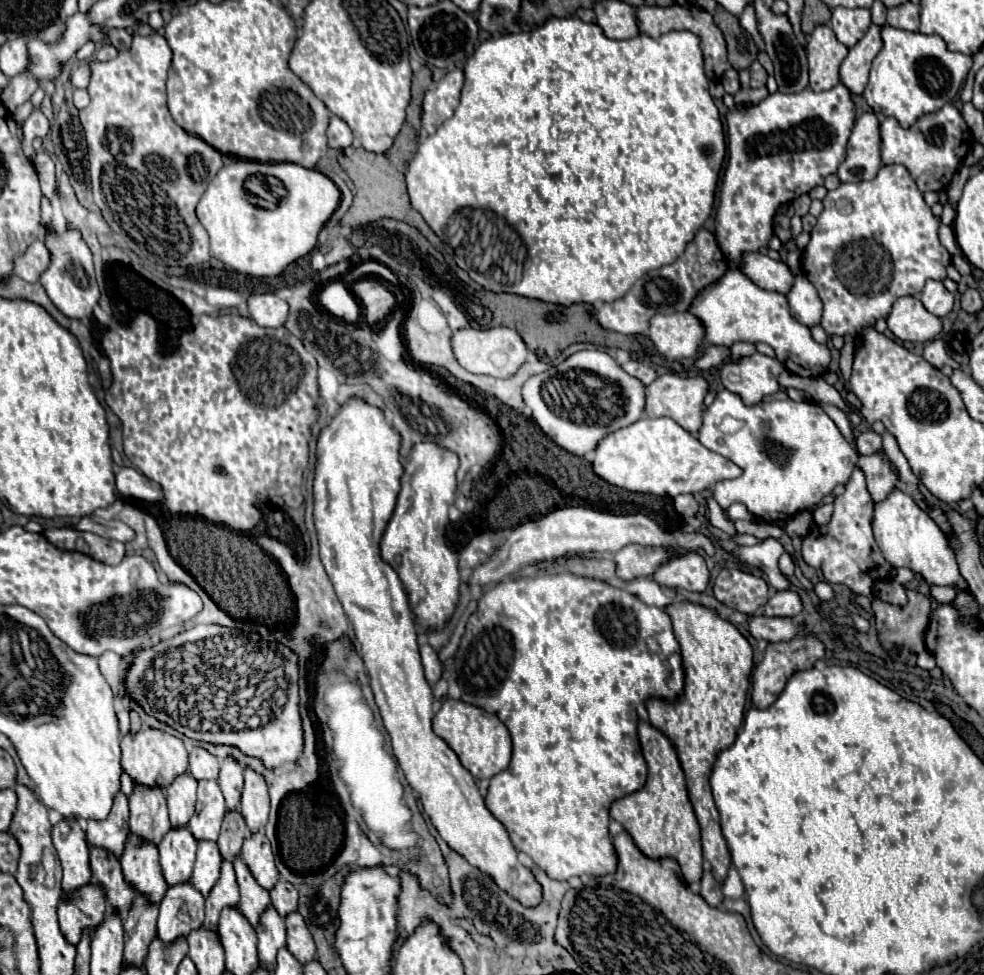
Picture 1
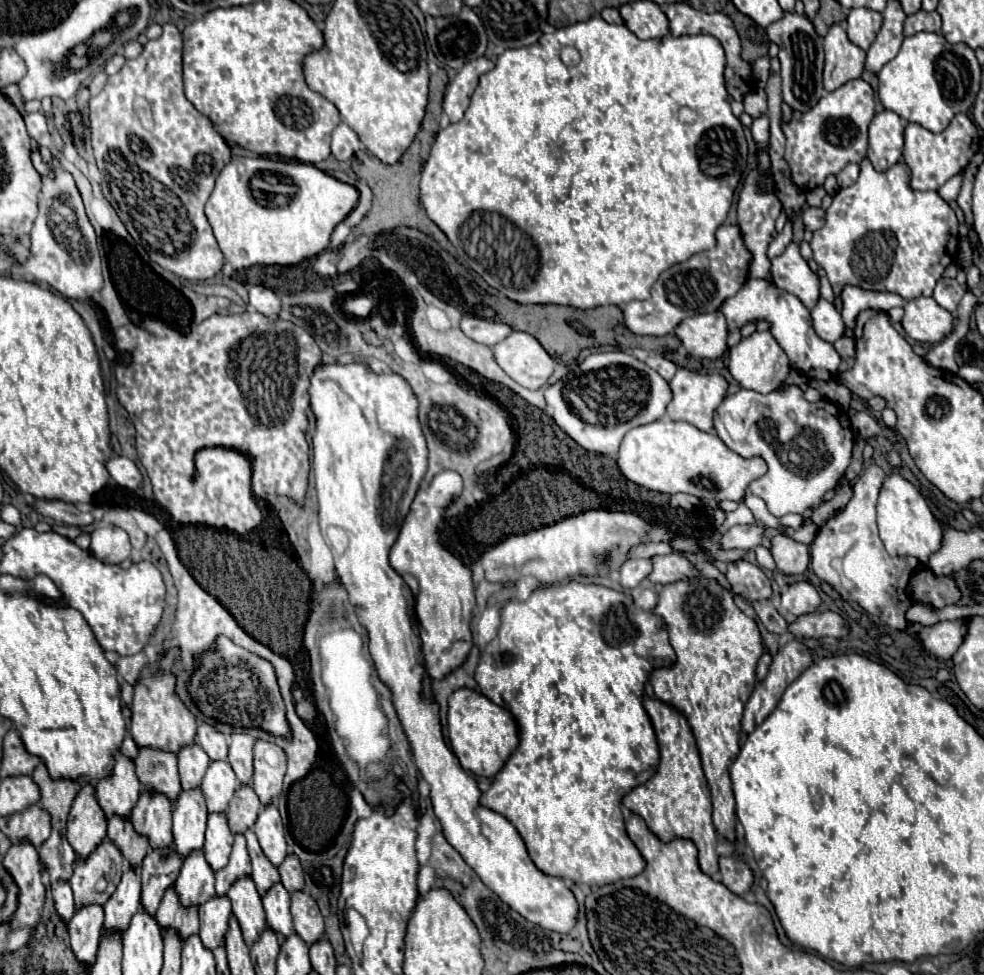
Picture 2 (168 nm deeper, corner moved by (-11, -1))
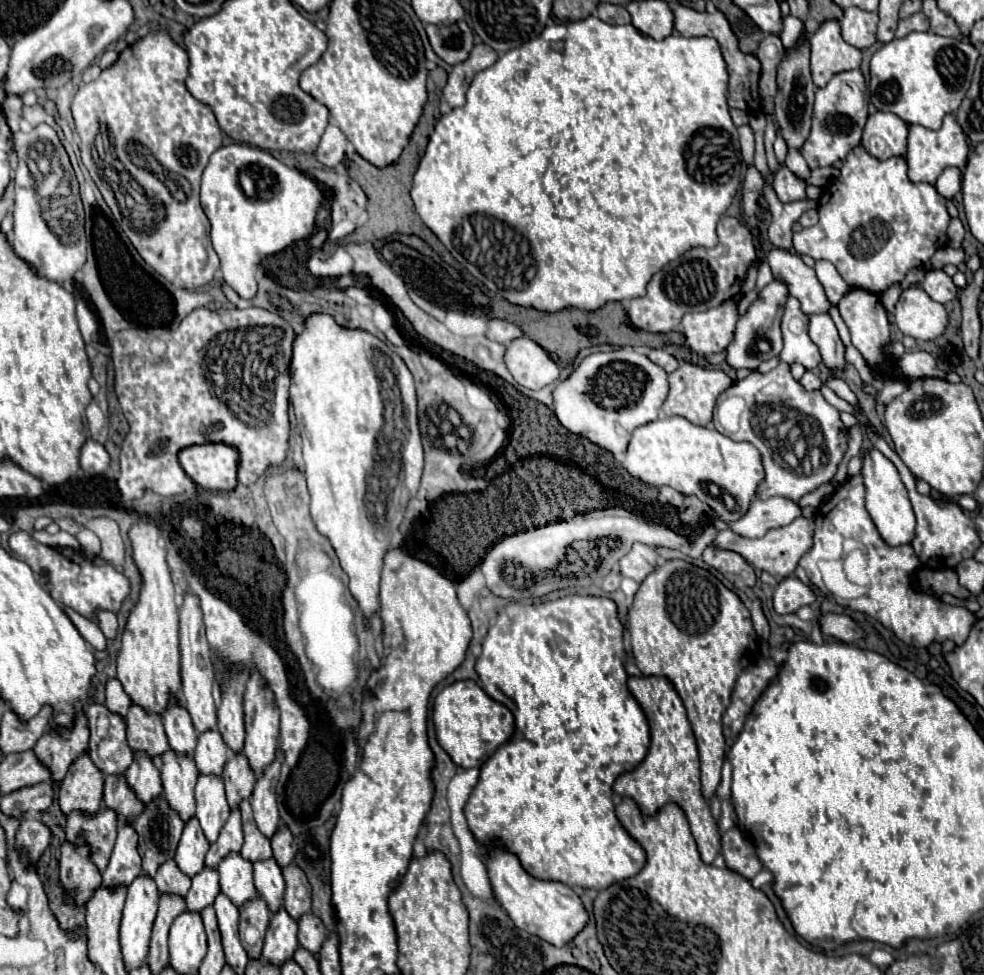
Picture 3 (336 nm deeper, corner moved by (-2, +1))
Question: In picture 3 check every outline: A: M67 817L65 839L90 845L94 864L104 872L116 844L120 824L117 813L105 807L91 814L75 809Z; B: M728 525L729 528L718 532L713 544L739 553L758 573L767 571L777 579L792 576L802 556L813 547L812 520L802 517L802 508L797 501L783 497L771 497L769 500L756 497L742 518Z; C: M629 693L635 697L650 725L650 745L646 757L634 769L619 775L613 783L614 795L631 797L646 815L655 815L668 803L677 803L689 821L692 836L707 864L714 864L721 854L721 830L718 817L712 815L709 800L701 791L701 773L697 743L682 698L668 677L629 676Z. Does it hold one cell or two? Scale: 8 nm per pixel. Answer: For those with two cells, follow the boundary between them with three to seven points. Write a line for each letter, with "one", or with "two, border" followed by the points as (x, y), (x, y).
A: one
B: two, border (801, 516), (788, 524), (769, 529), (759, 537), (741, 536), (728, 528)
C: one

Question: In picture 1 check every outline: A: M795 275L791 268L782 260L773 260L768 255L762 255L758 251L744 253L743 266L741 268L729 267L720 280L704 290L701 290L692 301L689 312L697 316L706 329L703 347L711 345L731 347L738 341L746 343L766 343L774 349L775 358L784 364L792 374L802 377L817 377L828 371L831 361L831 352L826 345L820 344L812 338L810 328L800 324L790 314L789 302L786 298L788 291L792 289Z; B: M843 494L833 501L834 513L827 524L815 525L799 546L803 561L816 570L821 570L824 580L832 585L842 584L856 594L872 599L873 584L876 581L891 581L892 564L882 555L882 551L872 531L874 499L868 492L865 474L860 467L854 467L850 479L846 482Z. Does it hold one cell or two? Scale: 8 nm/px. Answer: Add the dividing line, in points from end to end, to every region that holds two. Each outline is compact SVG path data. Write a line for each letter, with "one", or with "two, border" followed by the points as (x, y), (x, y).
A: two, border (740, 268), (758, 286), (763, 289), (777, 291), (785, 296)
B: one

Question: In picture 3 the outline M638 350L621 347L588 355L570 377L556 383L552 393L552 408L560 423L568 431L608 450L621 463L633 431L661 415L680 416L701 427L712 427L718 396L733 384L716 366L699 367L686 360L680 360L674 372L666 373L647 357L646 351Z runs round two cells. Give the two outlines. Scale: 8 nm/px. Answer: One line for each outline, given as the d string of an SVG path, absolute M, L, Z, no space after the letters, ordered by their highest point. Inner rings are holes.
M621 347L606 353L595 352L588 355L570 377L556 383L552 393L552 408L560 423L568 431L608 450L614 459L621 463L625 459L633 431L660 418L662 404L669 393L669 373L660 365L654 364L647 357L646 351L638 353L638 350L640 349L636 347Z
M680 360L680 366L668 374L668 380L669 393L666 401L662 404L661 415L684 417L701 427L712 427L712 414L718 396L733 384L733 380L716 366L699 367L699 365L686 360Z

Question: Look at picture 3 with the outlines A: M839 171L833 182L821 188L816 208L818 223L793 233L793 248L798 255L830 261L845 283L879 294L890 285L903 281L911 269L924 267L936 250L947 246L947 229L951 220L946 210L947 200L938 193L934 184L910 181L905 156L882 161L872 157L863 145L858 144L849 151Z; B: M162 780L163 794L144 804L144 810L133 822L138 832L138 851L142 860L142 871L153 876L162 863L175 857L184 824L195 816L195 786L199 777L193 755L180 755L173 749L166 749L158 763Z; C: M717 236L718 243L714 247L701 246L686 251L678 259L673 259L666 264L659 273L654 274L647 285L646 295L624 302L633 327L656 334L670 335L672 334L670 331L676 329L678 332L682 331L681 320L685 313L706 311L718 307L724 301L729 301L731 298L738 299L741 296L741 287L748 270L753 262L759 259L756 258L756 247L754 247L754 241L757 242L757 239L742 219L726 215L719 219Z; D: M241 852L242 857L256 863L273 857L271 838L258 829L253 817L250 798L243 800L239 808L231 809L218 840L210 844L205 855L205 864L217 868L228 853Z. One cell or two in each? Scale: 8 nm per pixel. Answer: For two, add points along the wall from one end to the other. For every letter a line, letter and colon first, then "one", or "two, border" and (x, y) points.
A: one
B: two, border (163, 794), (162, 796), (168, 804), (185, 821)
C: one
D: two, border (239, 808), (243, 834), (241, 851)

